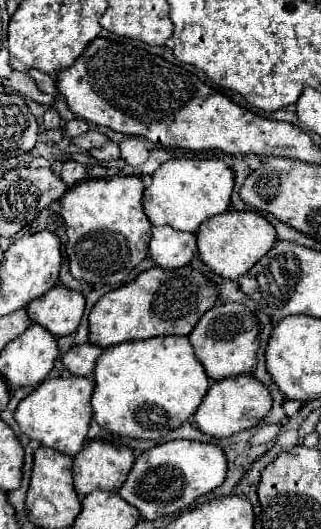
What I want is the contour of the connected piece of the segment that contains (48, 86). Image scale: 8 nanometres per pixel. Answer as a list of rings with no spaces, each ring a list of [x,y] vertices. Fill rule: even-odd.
[[[31,69],[29,73],[33,75],[33,79],[35,79],[35,83],[37,83],[37,87],[39,87],[41,93],[49,93],[49,95],[53,95],[55,99],[59,97],[59,91],[57,91],[57,85],[55,85],[53,77],[49,77],[49,75],[45,75],[45,73],[37,71],[37,69]]]

